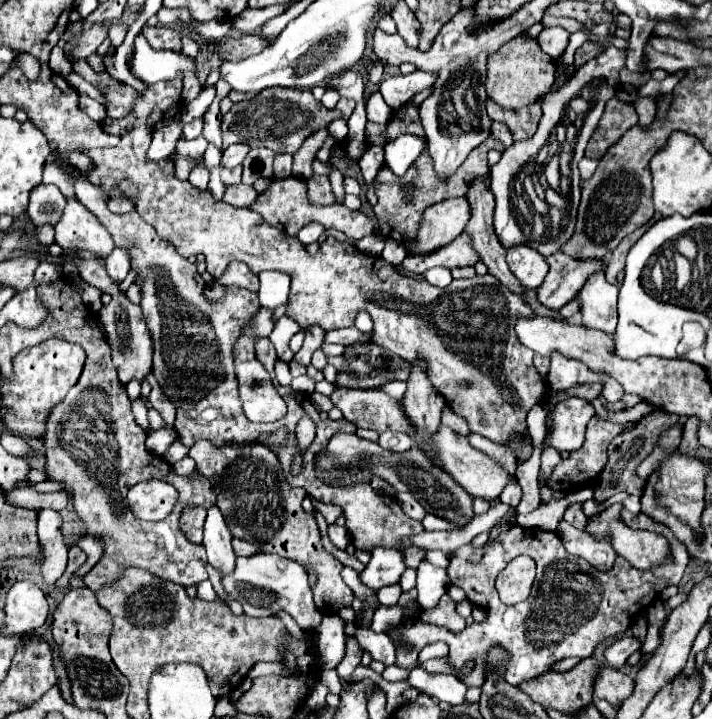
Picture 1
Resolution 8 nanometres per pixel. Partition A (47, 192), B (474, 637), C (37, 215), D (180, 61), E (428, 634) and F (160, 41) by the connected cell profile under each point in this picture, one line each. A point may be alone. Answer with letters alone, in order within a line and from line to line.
A C
B E
D
F

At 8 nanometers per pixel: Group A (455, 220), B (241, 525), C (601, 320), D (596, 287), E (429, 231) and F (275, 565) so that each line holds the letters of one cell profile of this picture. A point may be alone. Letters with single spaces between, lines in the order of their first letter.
A E
B
C D
F

